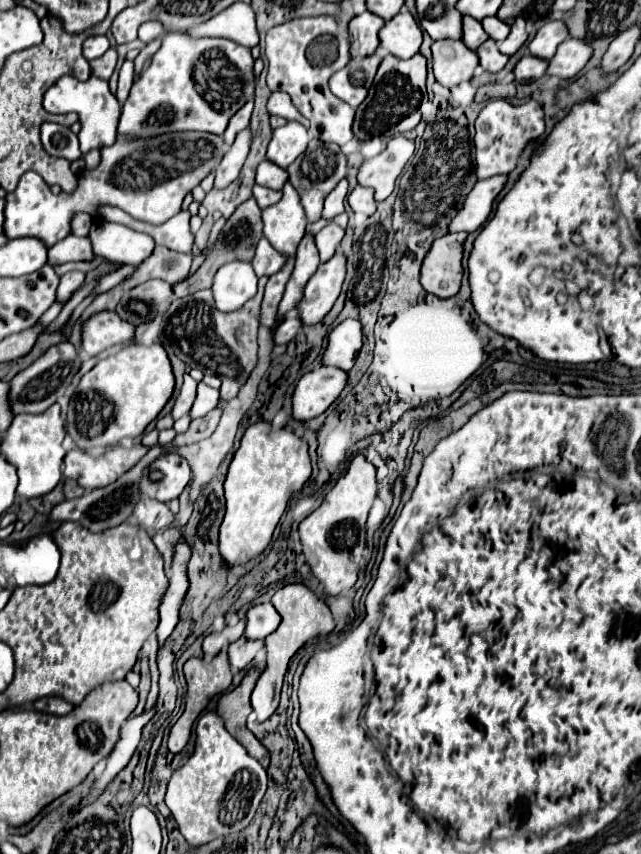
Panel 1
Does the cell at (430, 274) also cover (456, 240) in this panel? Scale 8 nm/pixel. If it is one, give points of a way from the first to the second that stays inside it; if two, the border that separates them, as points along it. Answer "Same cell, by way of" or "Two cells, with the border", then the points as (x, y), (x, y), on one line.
Same cell, by way of (447, 258)

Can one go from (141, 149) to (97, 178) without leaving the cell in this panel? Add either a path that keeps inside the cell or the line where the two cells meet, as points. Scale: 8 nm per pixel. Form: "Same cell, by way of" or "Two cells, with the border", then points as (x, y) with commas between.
Same cell, by way of (115, 155)

